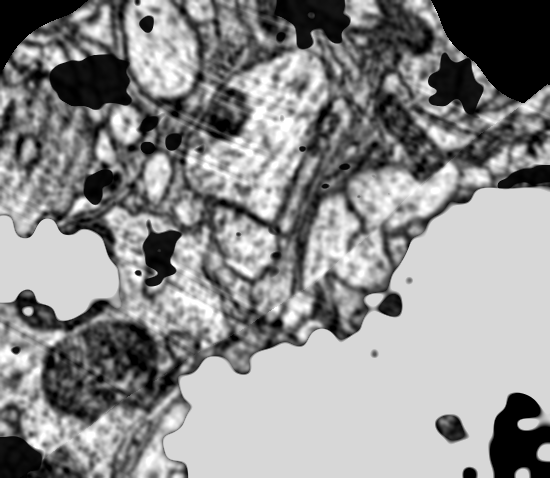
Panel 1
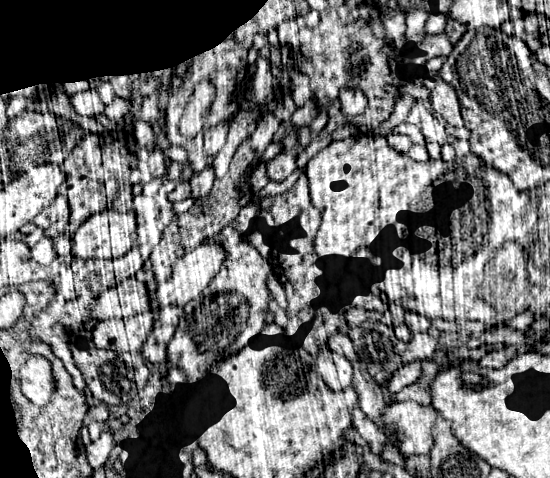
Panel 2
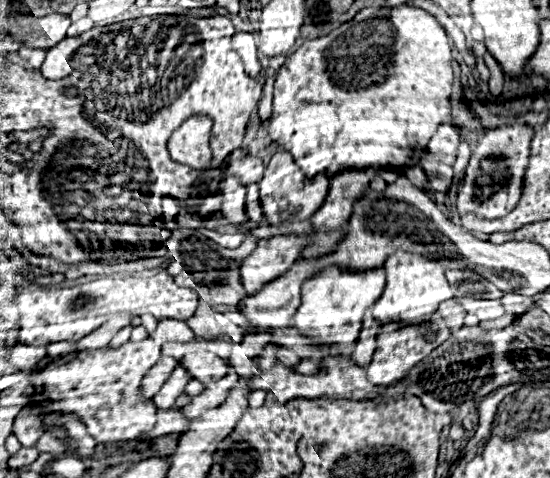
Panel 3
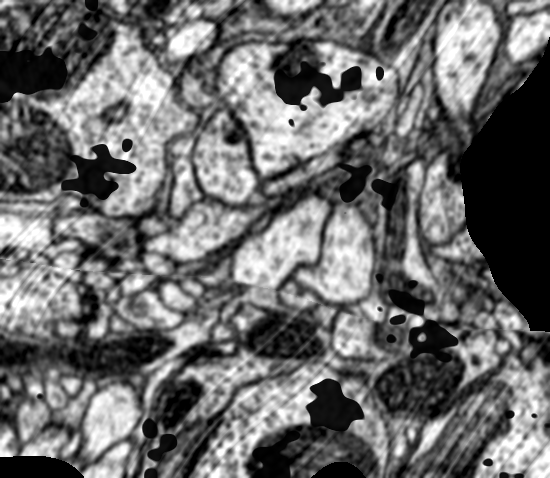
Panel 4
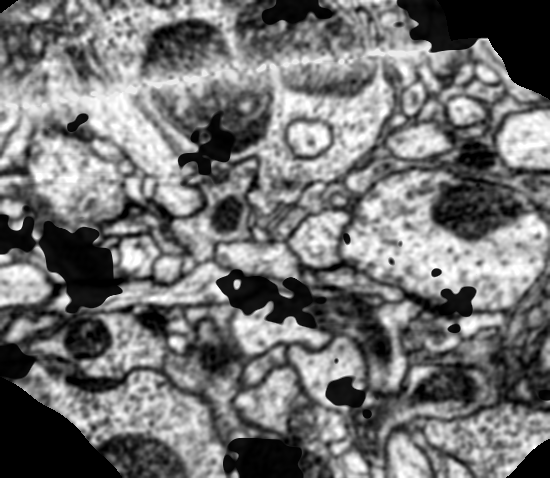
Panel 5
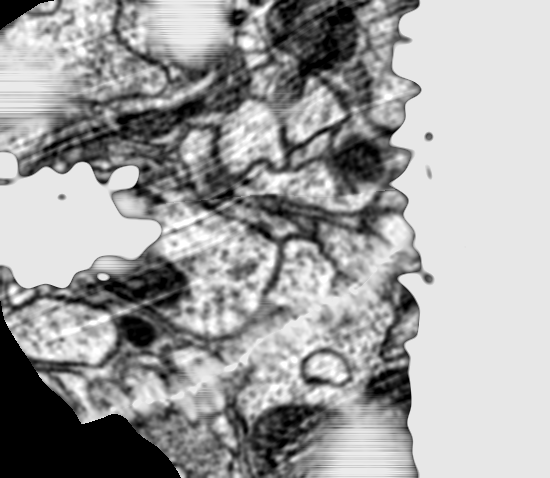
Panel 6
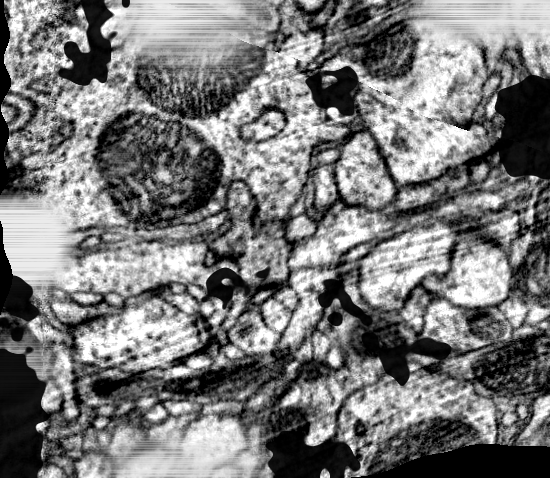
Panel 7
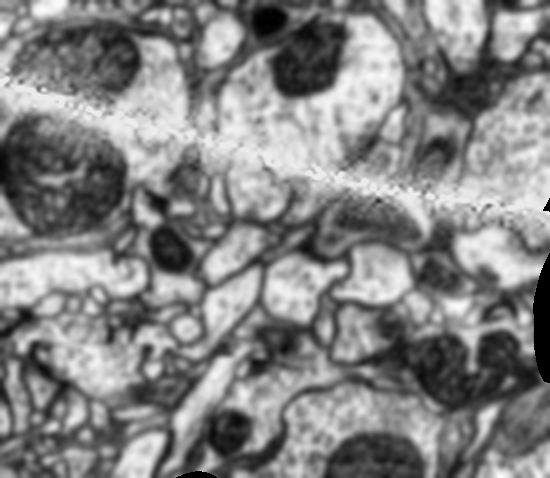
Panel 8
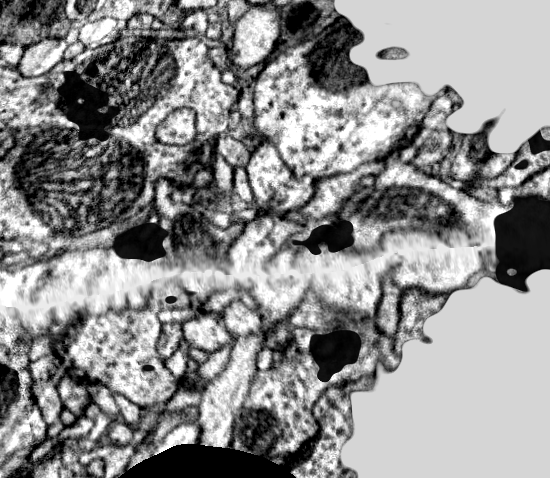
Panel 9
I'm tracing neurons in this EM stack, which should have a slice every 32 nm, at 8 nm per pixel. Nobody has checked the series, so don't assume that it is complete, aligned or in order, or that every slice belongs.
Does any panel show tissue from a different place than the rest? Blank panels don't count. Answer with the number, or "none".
2

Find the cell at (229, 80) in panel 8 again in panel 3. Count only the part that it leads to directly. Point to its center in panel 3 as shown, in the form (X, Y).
(361, 98)

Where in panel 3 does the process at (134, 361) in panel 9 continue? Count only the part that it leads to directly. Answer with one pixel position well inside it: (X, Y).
(100, 384)

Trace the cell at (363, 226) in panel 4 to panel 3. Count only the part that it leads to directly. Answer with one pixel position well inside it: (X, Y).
(415, 289)

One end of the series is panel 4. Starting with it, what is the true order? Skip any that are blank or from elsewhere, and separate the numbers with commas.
4, 1, 7, 6, 5, 8, 9, 3

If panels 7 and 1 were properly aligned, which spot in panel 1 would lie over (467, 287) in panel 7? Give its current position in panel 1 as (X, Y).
(424, 196)

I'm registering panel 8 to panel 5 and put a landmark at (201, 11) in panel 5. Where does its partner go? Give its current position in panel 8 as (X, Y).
(10, 116)

